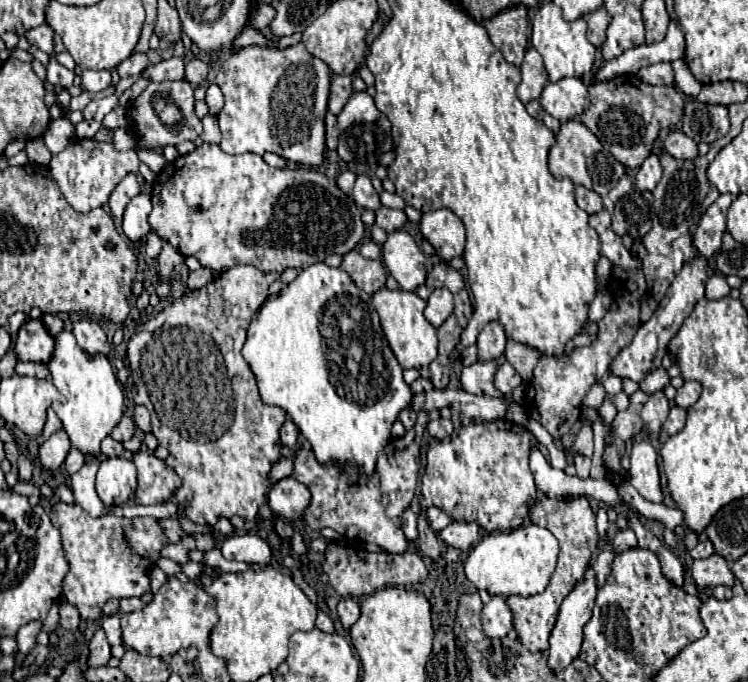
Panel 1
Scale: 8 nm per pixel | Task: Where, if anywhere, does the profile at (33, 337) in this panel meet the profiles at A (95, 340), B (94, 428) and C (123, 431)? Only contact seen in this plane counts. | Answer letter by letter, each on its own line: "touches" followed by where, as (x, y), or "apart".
A: apart
B: touches (53, 350)
C: apart

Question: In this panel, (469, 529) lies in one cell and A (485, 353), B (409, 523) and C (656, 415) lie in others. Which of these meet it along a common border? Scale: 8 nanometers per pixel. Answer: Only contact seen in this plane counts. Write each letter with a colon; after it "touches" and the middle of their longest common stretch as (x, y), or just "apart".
A: apart
B: apart
C: apart

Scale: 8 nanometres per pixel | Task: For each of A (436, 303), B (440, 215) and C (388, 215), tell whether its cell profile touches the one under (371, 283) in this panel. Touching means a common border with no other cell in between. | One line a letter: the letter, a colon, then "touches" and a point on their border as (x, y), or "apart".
A: apart
B: apart
C: apart

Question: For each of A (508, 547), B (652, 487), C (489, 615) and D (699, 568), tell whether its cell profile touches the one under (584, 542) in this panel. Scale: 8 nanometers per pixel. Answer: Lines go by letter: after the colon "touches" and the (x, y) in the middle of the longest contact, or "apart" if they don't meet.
A: touches (555, 564)
B: apart
C: touches (510, 612)
D: apart

